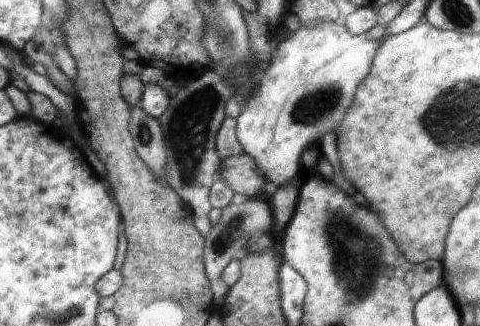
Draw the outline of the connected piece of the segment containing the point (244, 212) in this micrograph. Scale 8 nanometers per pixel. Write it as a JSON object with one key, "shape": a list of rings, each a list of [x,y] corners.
{"shape":[[[249,198],[242,204],[230,204],[222,208],[219,222],[212,225],[209,234],[206,234],[206,274],[213,284],[216,304],[224,304],[230,289],[222,279],[225,267],[231,260],[245,252],[246,243],[255,232],[271,232],[272,224],[273,215],[270,206],[255,198]]]}

